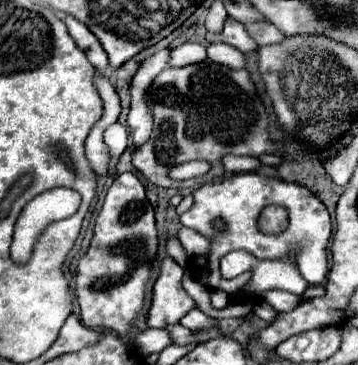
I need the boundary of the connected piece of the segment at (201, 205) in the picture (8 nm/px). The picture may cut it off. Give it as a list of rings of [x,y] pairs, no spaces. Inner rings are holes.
[[[236,173],[226,177],[224,181],[216,181],[210,185],[202,185],[198,191],[194,191],[194,207],[186,211],[180,217],[184,227],[196,229],[198,233],[212,239],[212,249],[208,255],[202,257],[202,261],[192,259],[190,273],[194,279],[208,287],[208,289],[220,289],[226,291],[232,297],[242,295],[242,287],[248,283],[250,277],[234,277],[228,283],[222,283],[222,275],[218,269],[220,259],[228,251],[246,249],[256,259],[284,259],[288,253],[296,251],[296,269],[298,273],[308,281],[308,285],[320,285],[328,271],[328,259],[326,259],[326,245],[332,235],[330,215],[324,207],[324,203],[318,197],[312,197],[312,193],[306,187],[300,187],[298,183],[286,183],[276,181],[270,177],[262,177],[258,173]],[[266,205],[282,205],[290,213],[290,225],[286,231],[278,235],[264,235],[256,227],[256,217]],[[216,219],[224,221],[224,231],[218,231]]]

